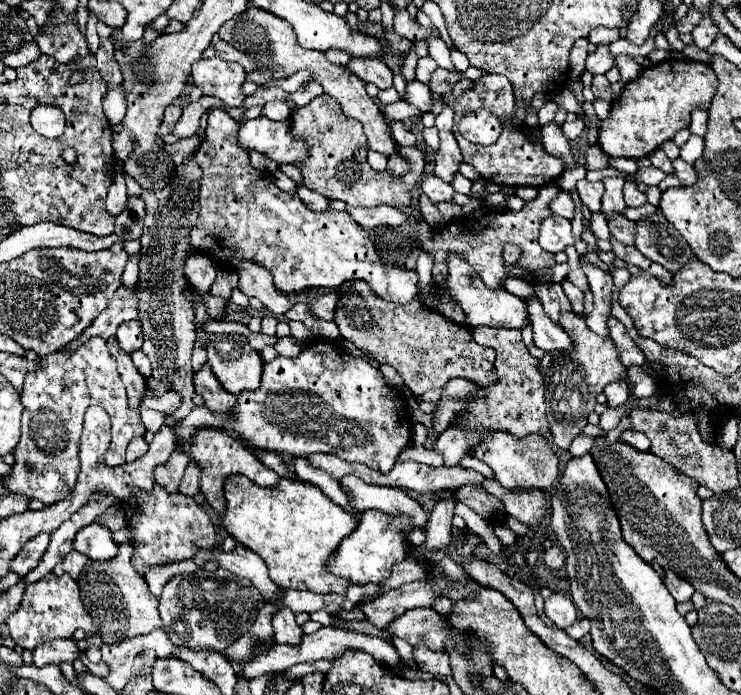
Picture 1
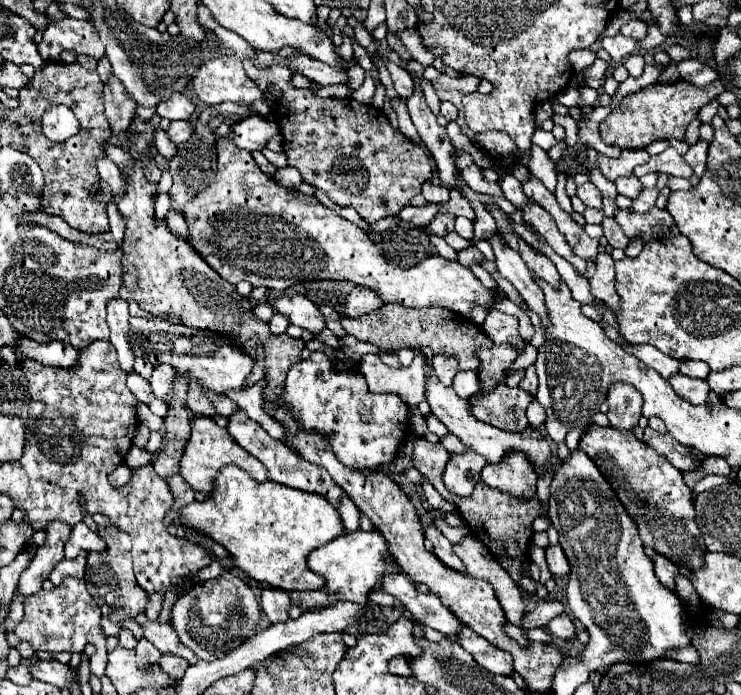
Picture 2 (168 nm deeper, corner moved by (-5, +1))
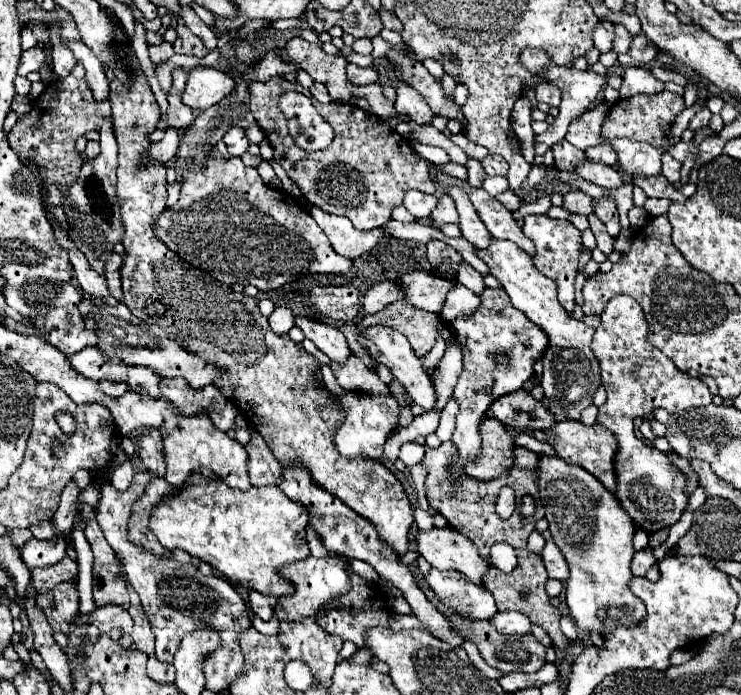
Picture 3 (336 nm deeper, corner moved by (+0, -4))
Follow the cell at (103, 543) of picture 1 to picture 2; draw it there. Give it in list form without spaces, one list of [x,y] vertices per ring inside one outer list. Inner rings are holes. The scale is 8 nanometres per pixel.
[[[81,521],[81,523],[77,523],[77,525],[73,527],[71,539],[67,541],[67,547],[65,547],[65,557],[71,559],[71,557],[79,555],[81,551],[87,551],[87,553],[91,553],[91,551],[103,553],[105,547],[107,547],[105,541],[103,541],[97,533],[93,533],[93,531]]]

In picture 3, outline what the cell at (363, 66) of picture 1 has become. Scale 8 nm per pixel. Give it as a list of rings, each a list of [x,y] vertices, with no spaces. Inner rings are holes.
[[[398,84],[396,92],[398,92],[398,100],[396,100],[394,110],[396,110],[398,116],[408,116],[408,118],[412,118],[414,122],[418,122],[422,126],[432,122],[432,118],[436,114],[422,100],[422,96],[418,96],[418,92],[414,92],[412,88],[406,88],[404,84]]]

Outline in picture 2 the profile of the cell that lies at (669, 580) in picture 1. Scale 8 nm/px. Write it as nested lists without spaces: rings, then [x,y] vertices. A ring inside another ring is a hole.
[[[655,555],[655,557],[653,557],[653,563],[655,563],[655,573],[657,573],[661,585],[667,587],[667,589],[675,589],[675,579],[677,579],[677,575],[679,575],[677,565],[673,565],[673,563],[671,563],[669,559],[665,559],[663,555]]]

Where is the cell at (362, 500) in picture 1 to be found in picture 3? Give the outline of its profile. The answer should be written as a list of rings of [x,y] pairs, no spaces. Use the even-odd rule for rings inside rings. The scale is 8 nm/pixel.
[[[436,568],[430,570],[426,576],[426,582],[430,590],[436,594],[436,598],[450,608],[452,612],[474,618],[474,620],[488,620],[496,614],[494,596],[484,586],[478,586],[470,582],[460,572],[440,572]]]

